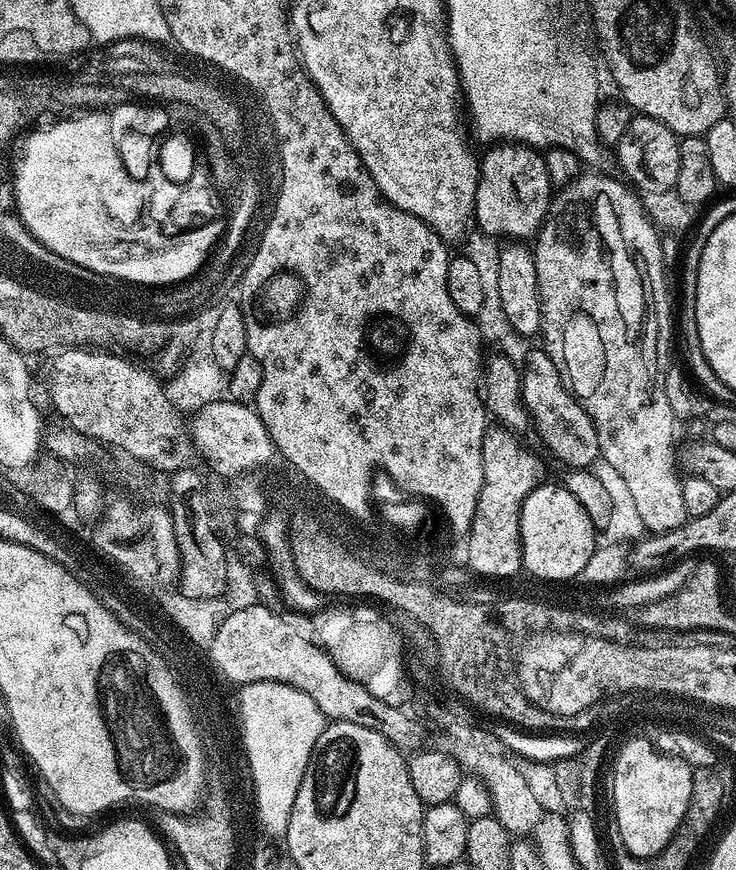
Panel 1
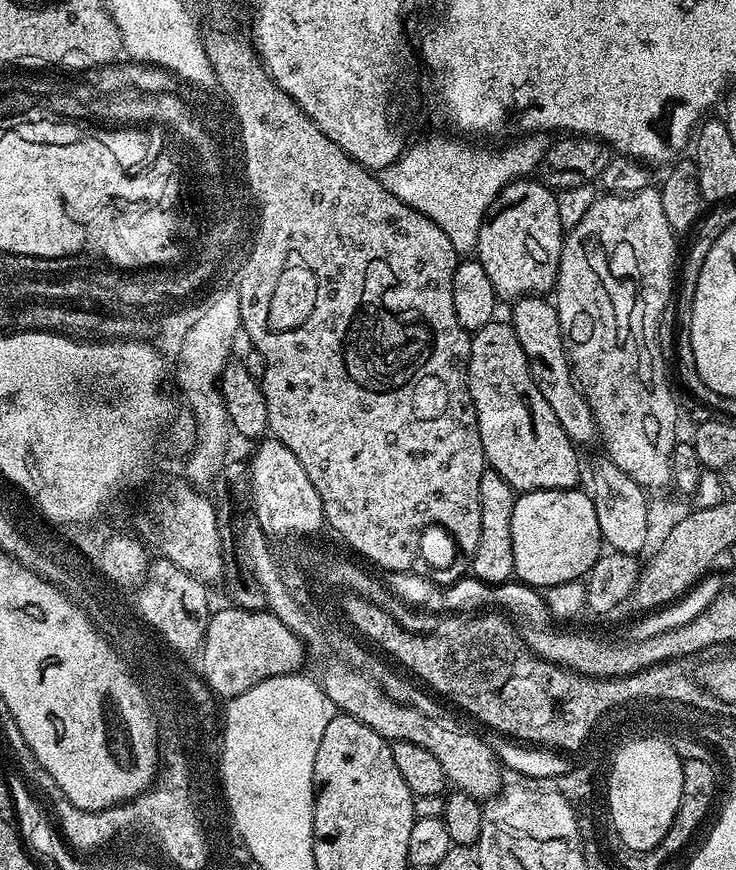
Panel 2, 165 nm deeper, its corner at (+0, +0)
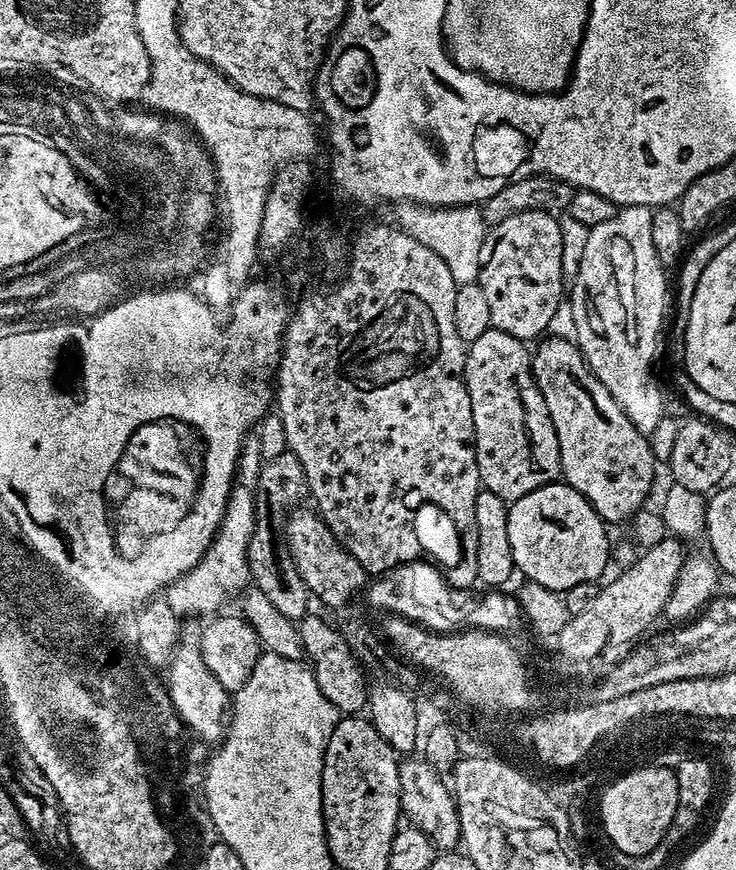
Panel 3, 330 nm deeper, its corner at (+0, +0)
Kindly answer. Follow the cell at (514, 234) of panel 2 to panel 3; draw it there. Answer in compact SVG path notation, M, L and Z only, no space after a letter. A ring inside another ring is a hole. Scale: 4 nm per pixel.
M538 209L511 214L487 229L482 257L478 282L486 293L492 327L525 342L543 337L560 308L560 299L566 296L559 219L551 211Z

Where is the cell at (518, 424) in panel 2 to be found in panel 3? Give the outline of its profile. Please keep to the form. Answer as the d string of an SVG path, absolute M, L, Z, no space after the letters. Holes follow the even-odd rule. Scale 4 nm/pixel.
M489 328L482 338L478 338L472 344L467 345L464 357L464 385L470 394L470 410L474 414L474 438L476 439L476 461L478 462L478 474L483 491L490 494L498 494L505 502L511 502L538 490L542 486L559 481L562 473L560 471L560 451L558 450L558 434L554 434L554 422L550 422L550 410L546 410L546 402L538 390L538 386L532 377L532 356L526 349L525 341L514 338L497 328Z

